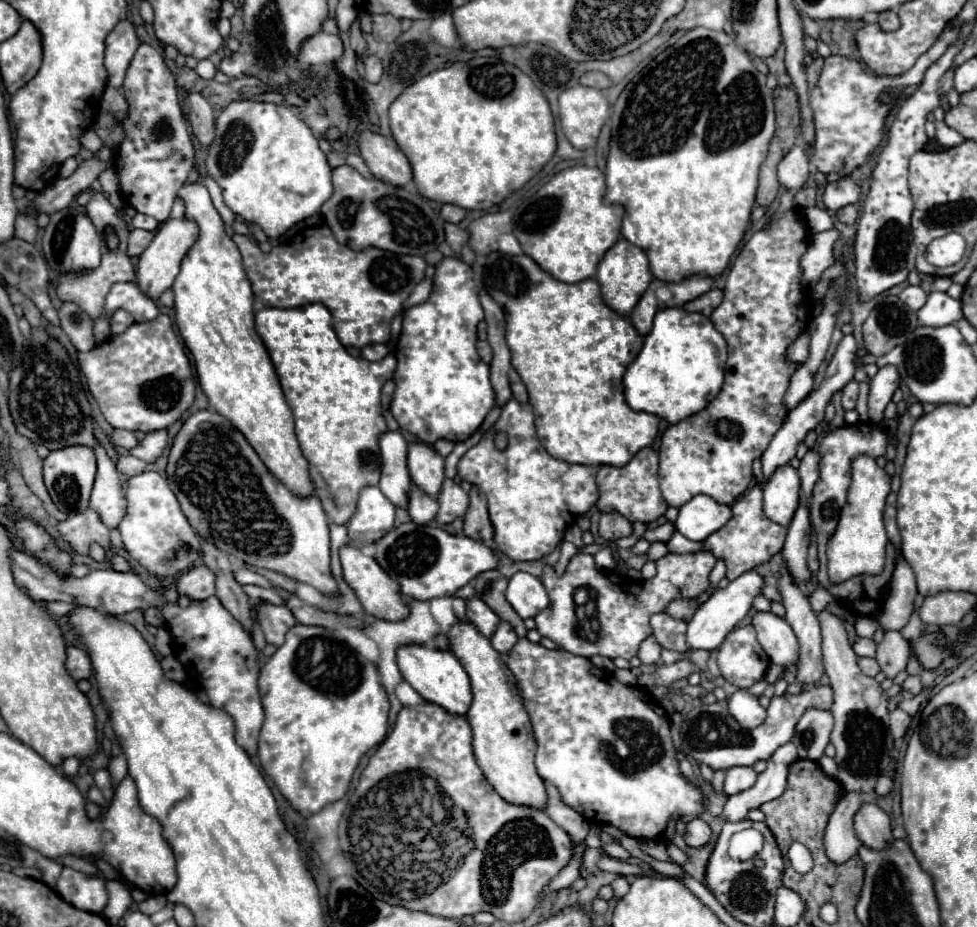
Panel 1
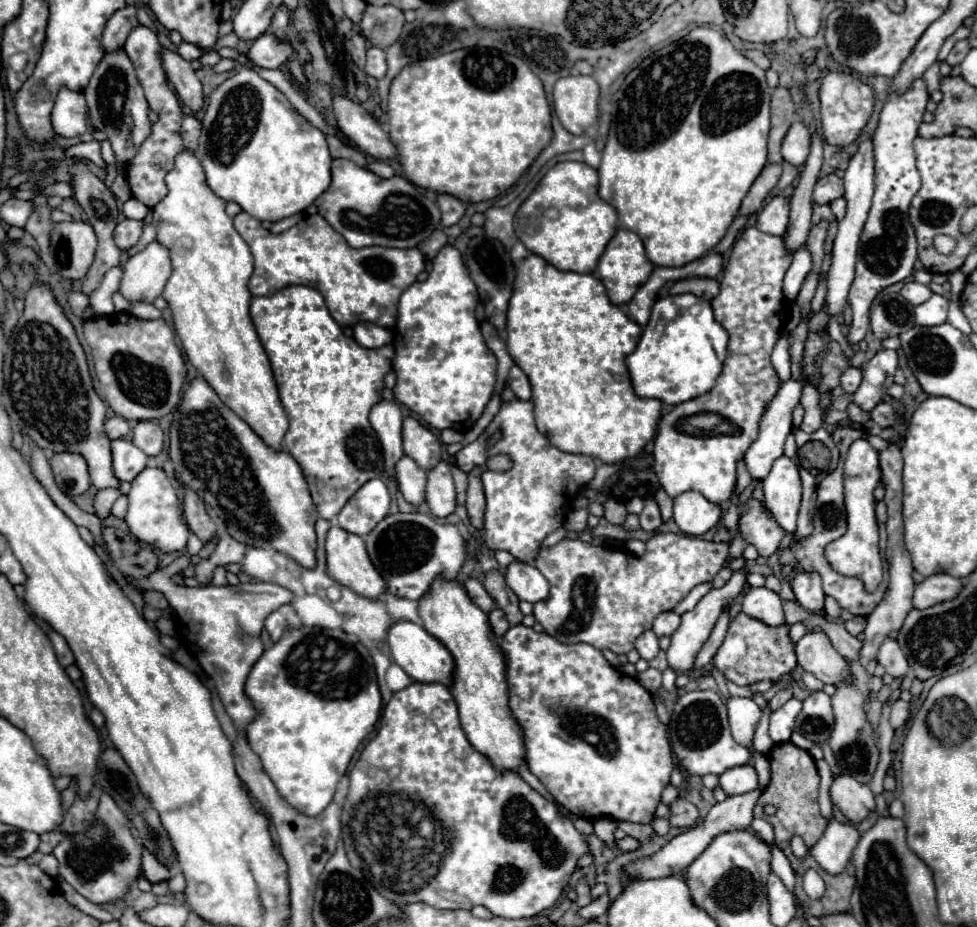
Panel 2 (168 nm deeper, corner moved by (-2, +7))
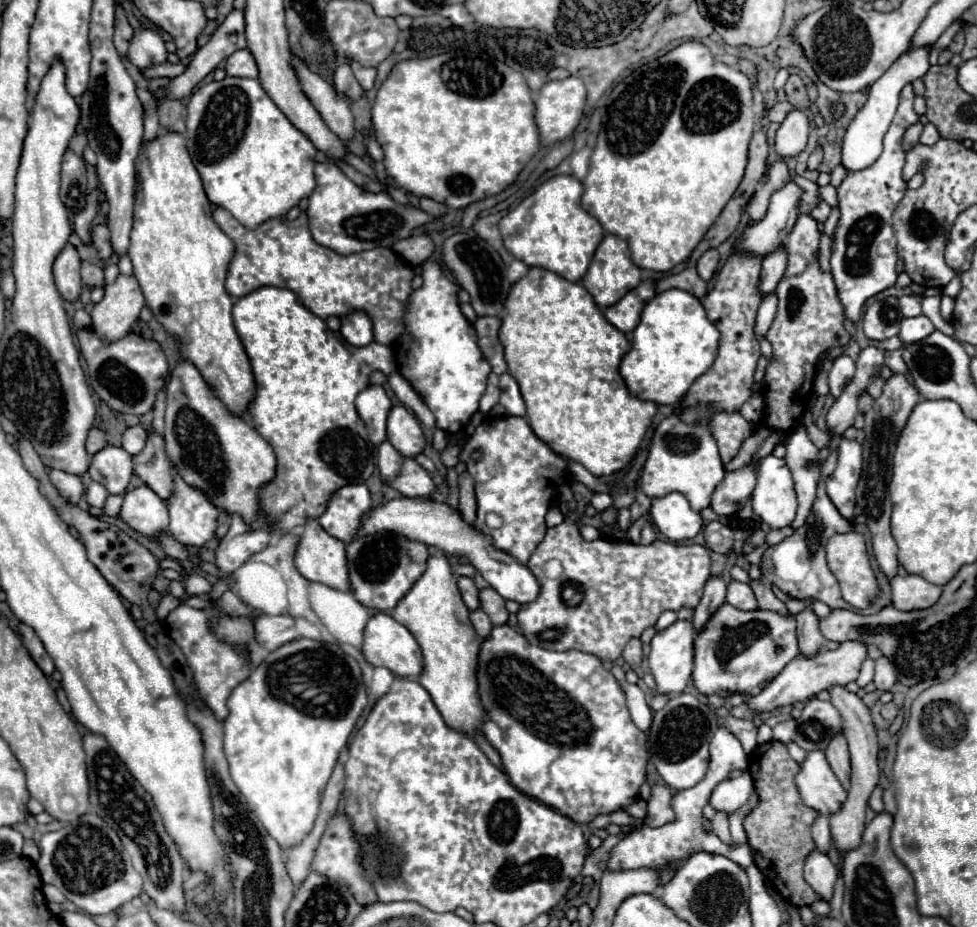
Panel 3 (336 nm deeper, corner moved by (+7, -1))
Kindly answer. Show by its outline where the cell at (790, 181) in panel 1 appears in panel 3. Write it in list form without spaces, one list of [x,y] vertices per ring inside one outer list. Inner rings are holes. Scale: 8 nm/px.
[[[791,110],[783,120],[781,128],[777,130],[775,150],[781,158],[799,156],[807,146],[809,136],[809,122],[801,110]]]

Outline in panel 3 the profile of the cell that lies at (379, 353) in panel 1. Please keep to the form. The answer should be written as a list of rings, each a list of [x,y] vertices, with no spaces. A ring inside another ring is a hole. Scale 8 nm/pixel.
[[[353,312],[347,316],[341,316],[341,334],[349,344],[363,348],[373,342],[371,320],[363,312]]]

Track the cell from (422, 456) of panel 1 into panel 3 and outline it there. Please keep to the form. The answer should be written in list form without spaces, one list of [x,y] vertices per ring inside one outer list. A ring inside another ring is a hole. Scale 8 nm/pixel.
[[[395,406],[387,418],[387,440],[403,458],[415,458],[425,448],[425,436],[417,418],[405,408]]]

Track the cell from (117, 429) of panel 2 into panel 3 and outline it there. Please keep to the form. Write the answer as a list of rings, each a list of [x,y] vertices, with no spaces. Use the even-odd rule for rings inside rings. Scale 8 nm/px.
[[[91,428],[89,438],[87,438],[87,452],[89,452],[89,454],[95,454],[95,452],[103,450],[105,446],[107,446],[105,432],[103,432],[103,430],[99,430],[99,428]]]

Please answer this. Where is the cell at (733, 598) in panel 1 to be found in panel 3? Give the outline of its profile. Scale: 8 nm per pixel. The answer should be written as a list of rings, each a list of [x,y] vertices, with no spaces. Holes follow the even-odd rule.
[[[677,620],[669,628],[657,632],[651,640],[651,652],[649,652],[649,668],[651,674],[657,680],[657,690],[661,694],[681,694],[685,686],[689,684],[691,672],[693,672],[693,656],[695,656],[695,628],[689,620]]]

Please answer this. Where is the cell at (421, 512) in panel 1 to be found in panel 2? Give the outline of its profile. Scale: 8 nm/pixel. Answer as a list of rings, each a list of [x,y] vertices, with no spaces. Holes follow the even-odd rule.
[[[402,456],[396,462],[394,470],[396,470],[396,482],[402,496],[410,504],[420,504],[426,498],[424,496],[424,470],[410,456]]]

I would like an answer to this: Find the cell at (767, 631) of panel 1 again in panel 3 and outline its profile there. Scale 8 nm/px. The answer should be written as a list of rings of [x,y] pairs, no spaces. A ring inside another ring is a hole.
[[[731,582],[727,586],[727,602],[739,610],[745,610],[745,612],[751,612],[755,608],[759,608],[757,604],[757,598],[751,590],[749,584],[741,584],[741,582]]]

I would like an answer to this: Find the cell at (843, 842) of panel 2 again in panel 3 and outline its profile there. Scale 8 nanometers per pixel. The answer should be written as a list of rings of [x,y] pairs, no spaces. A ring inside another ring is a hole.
[[[815,848],[805,860],[805,880],[823,900],[831,900],[837,880],[837,868],[831,858],[819,848]]]

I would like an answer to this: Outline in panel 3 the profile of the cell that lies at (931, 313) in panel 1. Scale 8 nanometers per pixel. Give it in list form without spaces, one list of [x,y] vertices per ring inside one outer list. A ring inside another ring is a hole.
[[[923,314],[915,316],[915,318],[903,318],[899,338],[905,344],[913,344],[913,342],[919,342],[919,340],[927,338],[933,330],[935,330],[933,322],[927,316],[923,316]]]

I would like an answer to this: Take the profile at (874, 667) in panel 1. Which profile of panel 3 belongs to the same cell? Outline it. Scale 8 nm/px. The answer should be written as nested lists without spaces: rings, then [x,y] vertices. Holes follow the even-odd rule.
[[[751,580],[749,584],[751,584],[751,588],[753,588],[753,592],[755,592],[757,600],[759,600],[759,608],[767,608],[767,610],[771,610],[771,612],[779,612],[781,616],[789,616],[789,610],[787,610],[787,606],[785,606],[785,602],[781,602],[781,600],[773,594],[773,590],[769,588],[769,584],[755,582],[755,580]]]

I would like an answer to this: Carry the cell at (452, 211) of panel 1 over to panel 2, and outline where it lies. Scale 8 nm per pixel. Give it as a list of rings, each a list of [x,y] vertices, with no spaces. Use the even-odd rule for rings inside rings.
[[[438,194],[436,202],[438,202],[438,208],[440,208],[440,212],[442,212],[442,220],[440,220],[442,226],[452,226],[452,224],[456,224],[456,222],[464,216],[466,206],[464,206],[464,202],[456,200],[454,196]]]

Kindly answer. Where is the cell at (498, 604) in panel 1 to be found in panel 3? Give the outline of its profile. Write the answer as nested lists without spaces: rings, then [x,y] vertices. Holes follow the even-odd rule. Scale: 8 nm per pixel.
[[[483,588],[479,592],[479,600],[481,600],[481,610],[485,610],[493,622],[493,626],[499,624],[507,624],[507,608],[505,608],[505,600],[493,590],[493,588]]]

